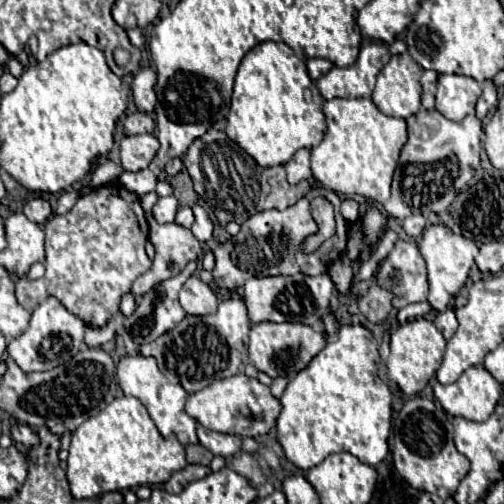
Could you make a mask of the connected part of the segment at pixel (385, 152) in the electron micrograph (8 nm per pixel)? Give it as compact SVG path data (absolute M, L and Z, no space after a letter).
M331 99L323 103L323 113L327 117L327 133L323 141L311 149L311 171L315 179L327 187L337 191L337 195L363 195L379 205L383 205L389 199L389 187L391 187L393 171L399 159L399 151L407 141L407 129L405 121L397 117L383 115L371 99Z

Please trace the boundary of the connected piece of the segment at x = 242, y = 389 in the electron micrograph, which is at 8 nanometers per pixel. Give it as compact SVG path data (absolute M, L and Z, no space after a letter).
M235 375L227 377L225 381L213 381L213 385L207 385L205 389L191 393L185 403L185 411L189 413L189 417L205 425L207 429L239 437L259 437L275 427L281 403L271 395L267 385L247 375Z

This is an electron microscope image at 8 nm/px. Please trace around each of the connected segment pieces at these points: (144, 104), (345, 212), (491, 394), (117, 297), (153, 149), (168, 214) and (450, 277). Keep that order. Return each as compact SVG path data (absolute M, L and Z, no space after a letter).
M145 67L141 69L135 77L133 77L133 83L131 83L131 91L133 91L133 101L137 105L139 111L145 111L145 113L153 113L153 107L155 107L155 71L151 67Z
M343 199L343 203L341 203L341 215L343 215L345 221L355 223L357 217L359 217L359 203L353 201L353 199Z
M483 367L467 369L451 385L433 385L435 399L449 415L469 421L487 421L501 401L501 385Z
M121 183L81 195L69 213L53 215L45 223L45 275L41 279L19 279L17 301L33 311L45 297L57 297L87 325L103 327L119 311L121 297L131 291L133 281L151 267L145 253L147 235L149 225L141 203Z
M145 133L125 137L121 141L121 167L123 171L141 171L145 169L159 149L159 141Z
M173 195L157 199L157 203L153 205L153 217L157 223L171 223L175 219L175 213L177 213L177 199Z
M429 225L423 231L423 237L419 241L421 255L427 261L427 273L429 273L429 303L435 311L445 311L451 297L455 297L461 287L467 283L469 271L473 267L479 249L474 241L463 237L461 233L453 233L447 225Z

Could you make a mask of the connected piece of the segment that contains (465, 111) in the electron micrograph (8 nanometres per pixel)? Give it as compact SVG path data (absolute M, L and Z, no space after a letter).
M439 75L435 97L435 109L443 117L461 121L475 111L475 103L481 97L481 85L465 75Z

